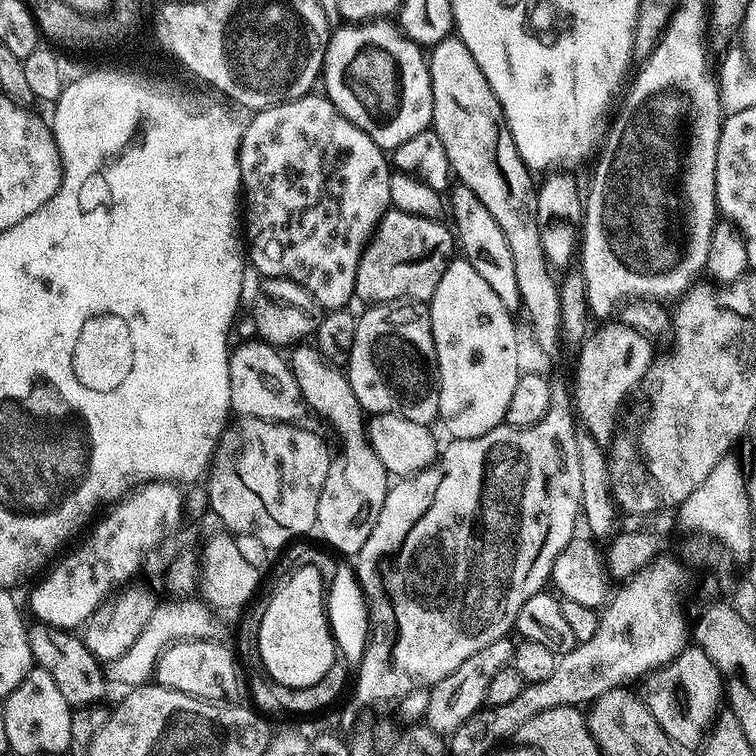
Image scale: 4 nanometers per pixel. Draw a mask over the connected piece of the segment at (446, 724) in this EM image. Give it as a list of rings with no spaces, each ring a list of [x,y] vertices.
[[[503,636],[490,642],[490,646],[482,646],[482,650],[470,654],[470,658],[466,658],[466,662],[462,662],[462,666],[458,666],[454,674],[431,685],[430,702],[426,713],[426,723],[429,727],[441,734],[451,734],[476,711],[485,707],[490,682],[500,670],[513,663],[516,644],[510,641],[508,636]]]

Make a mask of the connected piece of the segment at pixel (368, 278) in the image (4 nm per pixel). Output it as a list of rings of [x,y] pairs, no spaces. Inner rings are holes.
[[[392,208],[384,213],[372,239],[364,246],[356,271],[355,299],[368,300],[364,302],[428,302],[431,301],[434,290],[446,270],[448,261],[453,259],[454,236],[439,219],[418,214],[406,214],[402,210]]]

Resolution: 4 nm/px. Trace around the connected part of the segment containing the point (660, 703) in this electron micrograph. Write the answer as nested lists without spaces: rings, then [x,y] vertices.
[[[695,646],[686,647],[668,664],[655,668],[644,676],[642,684],[644,684],[644,692],[642,691],[644,705],[650,710],[650,714],[654,714],[658,726],[662,726],[662,730],[674,741],[676,747],[681,750],[699,749],[712,721],[718,714],[716,699],[719,696],[721,699],[722,696],[720,671],[716,669],[716,663],[705,654],[704,649]]]

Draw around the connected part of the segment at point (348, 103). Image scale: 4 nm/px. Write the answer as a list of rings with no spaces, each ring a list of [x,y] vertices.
[[[381,18],[369,22],[348,22],[343,25],[345,28],[337,32],[335,29],[329,35],[322,67],[322,86],[324,82],[323,91],[328,101],[385,150],[402,146],[402,142],[406,142],[406,138],[414,138],[414,134],[429,131],[432,123],[431,80],[425,53],[421,45],[408,39],[395,23],[388,23],[392,22]]]

